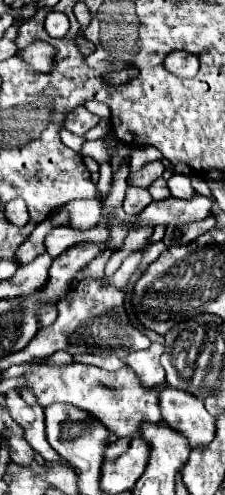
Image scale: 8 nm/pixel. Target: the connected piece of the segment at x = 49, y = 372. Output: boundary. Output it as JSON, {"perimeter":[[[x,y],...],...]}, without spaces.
{"perimeter":[[[71,363],[63,369],[39,365],[31,367],[31,371],[27,371],[25,377],[27,377],[27,387],[33,389],[41,407],[49,407],[53,403],[71,403],[95,415],[117,437],[141,435],[141,423],[163,421],[159,411],[159,391],[165,387],[165,383],[147,389],[143,387],[139,375],[131,371],[131,367],[123,367],[119,371],[109,373],[105,369],[81,363]]]}

